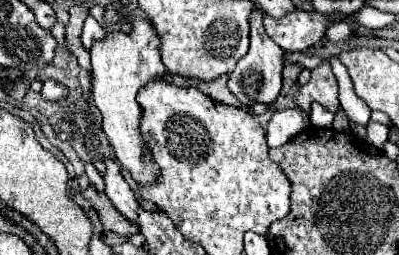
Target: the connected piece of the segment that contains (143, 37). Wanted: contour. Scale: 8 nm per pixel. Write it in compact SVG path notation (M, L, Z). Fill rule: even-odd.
M130 18L132 32L106 32L106 38L94 42L92 56L92 94L94 102L102 114L102 132L114 148L118 162L130 170L136 184L154 180L154 164L150 160L142 162L142 142L138 140L138 102L136 94L142 84L164 74L164 64L160 58L160 38L154 28L142 18Z

